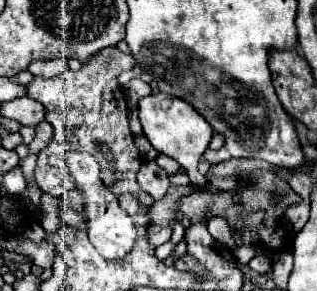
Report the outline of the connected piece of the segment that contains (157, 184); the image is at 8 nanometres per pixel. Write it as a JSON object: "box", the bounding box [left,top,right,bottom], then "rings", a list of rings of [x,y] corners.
{"box":[137,161,169,199],"rings":[[[145,161],[137,173],[137,181],[143,191],[147,191],[153,199],[161,199],[169,189],[169,177],[165,169],[161,169],[155,161]]]}

